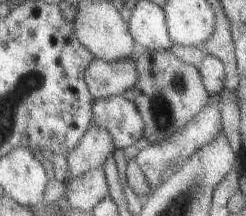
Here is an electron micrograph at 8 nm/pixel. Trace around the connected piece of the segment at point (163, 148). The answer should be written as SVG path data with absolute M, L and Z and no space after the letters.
M210 100L210 102L203 108L202 113L198 117L183 126L183 130L179 130L175 136L171 136L165 142L159 144L151 144L139 151L136 155L137 164L141 166L145 176L149 178L149 182L154 186L154 189L164 182L172 172L181 167L191 156L201 150L203 146L209 146L211 142L221 134L223 131L223 116L221 116L221 104L217 100Z

